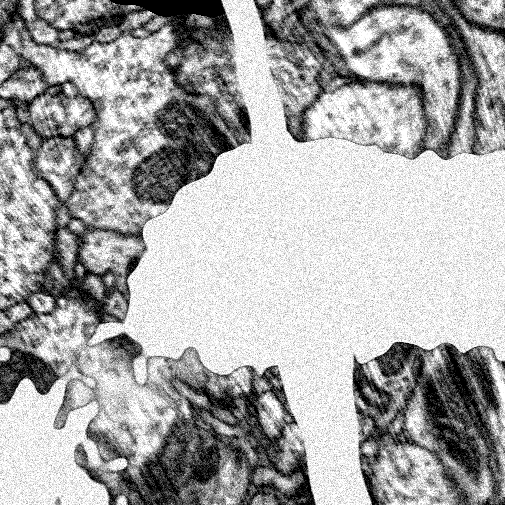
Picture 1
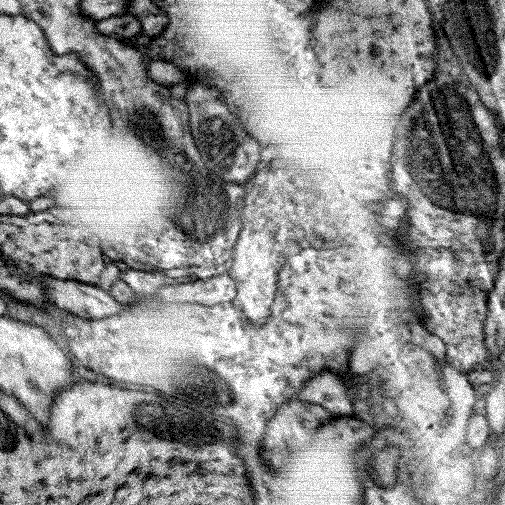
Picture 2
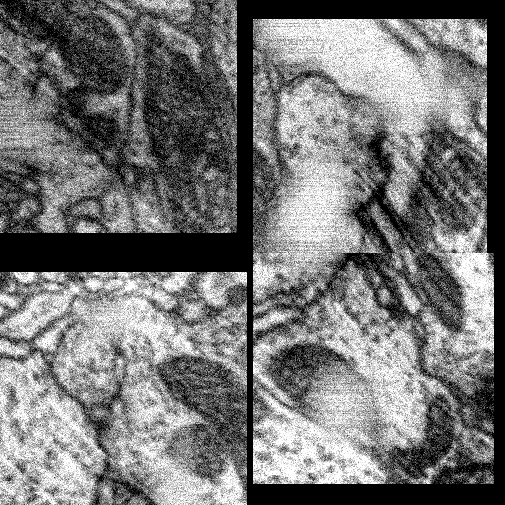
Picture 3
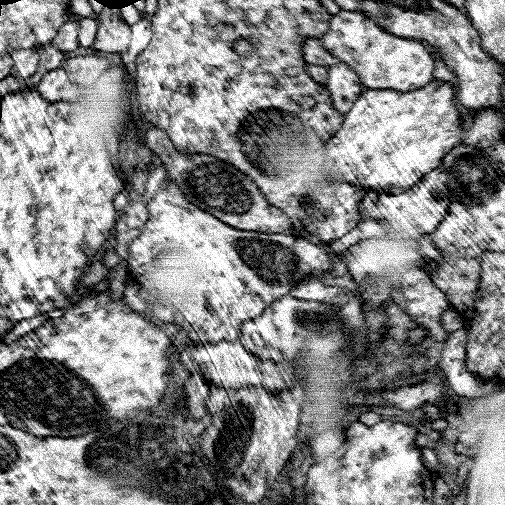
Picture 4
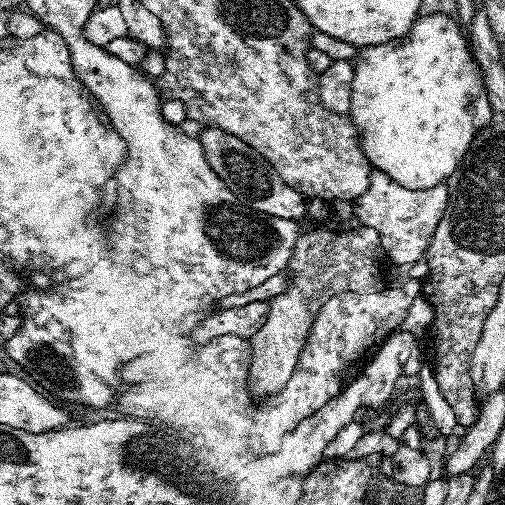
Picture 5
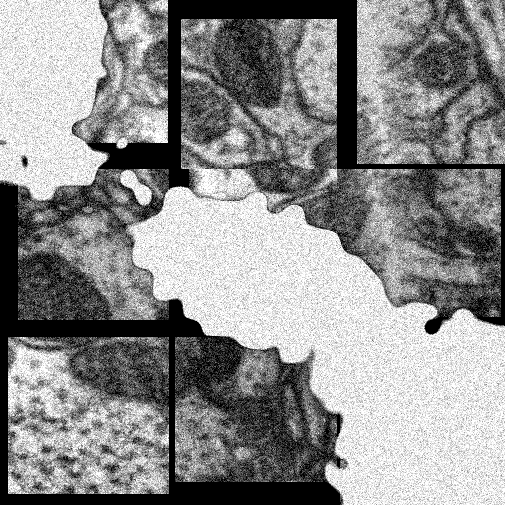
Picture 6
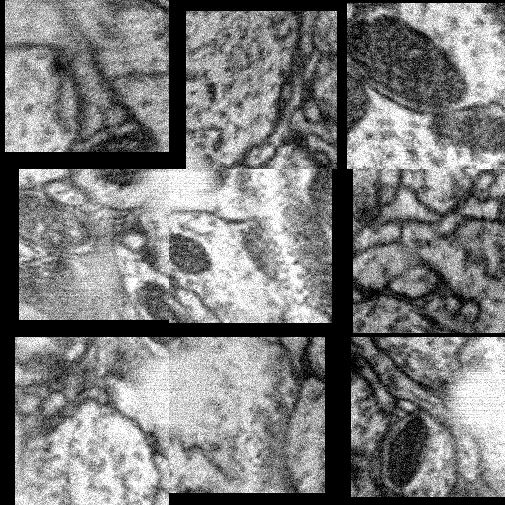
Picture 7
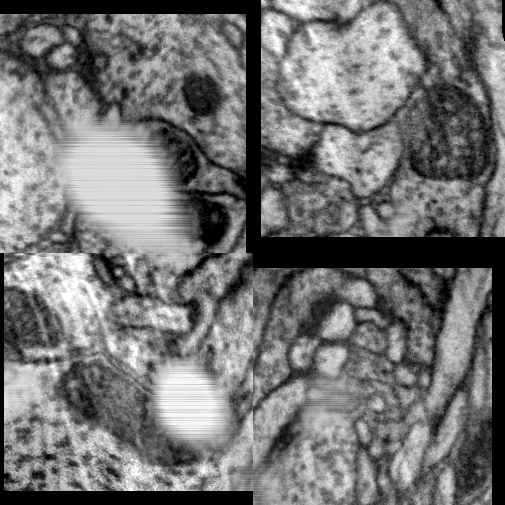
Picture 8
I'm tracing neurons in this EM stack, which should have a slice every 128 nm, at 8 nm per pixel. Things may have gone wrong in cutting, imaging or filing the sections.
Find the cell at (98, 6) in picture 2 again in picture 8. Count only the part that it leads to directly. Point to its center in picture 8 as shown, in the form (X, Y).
(37, 41)

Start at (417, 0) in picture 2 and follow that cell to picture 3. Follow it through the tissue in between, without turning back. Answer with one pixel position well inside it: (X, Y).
(324, 135)

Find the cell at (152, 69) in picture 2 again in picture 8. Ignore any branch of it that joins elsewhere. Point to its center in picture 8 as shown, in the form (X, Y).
(113, 118)

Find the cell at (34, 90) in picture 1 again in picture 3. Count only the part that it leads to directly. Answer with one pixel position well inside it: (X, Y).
(41, 309)

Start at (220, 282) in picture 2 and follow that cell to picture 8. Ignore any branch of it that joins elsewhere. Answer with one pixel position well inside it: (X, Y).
(217, 276)

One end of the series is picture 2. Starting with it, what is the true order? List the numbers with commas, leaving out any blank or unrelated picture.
2, 5, 8, 4, 6, 7, 1, 3

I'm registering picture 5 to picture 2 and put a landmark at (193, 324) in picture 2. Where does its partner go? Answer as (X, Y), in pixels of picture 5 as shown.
(218, 350)

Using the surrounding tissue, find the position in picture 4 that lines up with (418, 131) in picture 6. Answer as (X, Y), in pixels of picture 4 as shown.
(424, 253)

